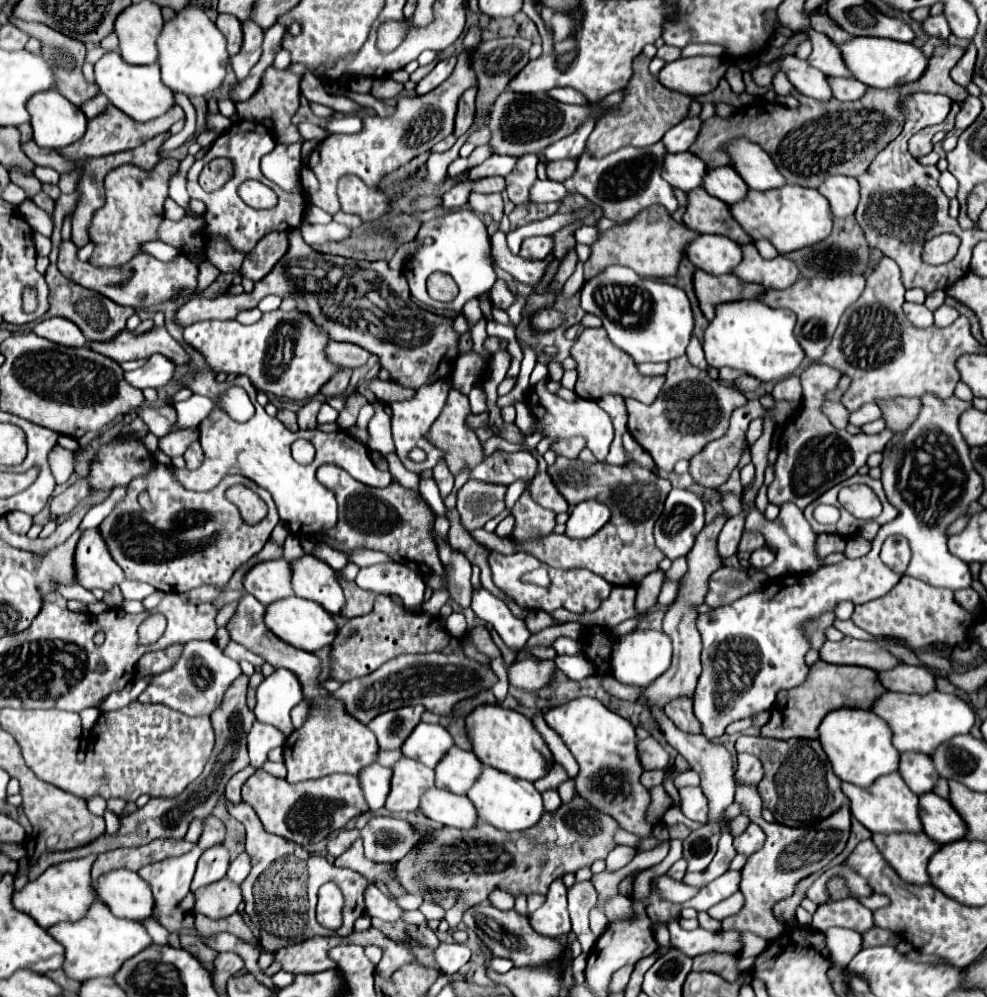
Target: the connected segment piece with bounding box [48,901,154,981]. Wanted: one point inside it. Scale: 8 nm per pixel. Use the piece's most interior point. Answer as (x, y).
(97, 946)

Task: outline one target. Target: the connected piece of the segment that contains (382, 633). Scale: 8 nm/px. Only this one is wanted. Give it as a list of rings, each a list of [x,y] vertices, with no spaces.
[[[378,595],[376,605],[368,615],[350,619],[338,631],[330,653],[332,677],[338,681],[364,677],[398,655],[442,651],[446,649],[448,641],[450,635],[442,629],[442,625],[438,625],[438,619],[426,617],[426,613],[406,613],[402,607],[394,605],[386,595]]]

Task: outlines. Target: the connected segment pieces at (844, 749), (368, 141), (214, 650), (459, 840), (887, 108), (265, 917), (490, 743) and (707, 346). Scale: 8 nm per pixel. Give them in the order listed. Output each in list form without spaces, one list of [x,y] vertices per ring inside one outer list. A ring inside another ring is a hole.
[[[836,709],[822,721],[820,737],[826,755],[834,765],[834,773],[848,783],[858,787],[870,787],[878,777],[896,773],[900,767],[900,751],[892,745],[892,729],[876,713],[862,709]]]
[[[464,49],[460,53],[460,61],[452,75],[432,89],[426,95],[404,95],[396,99],[394,113],[390,117],[378,117],[378,115],[362,115],[362,129],[354,135],[330,135],[310,155],[310,169],[316,173],[320,181],[320,191],[316,193],[316,203],[320,209],[324,209],[330,215],[336,215],[340,211],[340,201],[336,195],[336,183],[344,175],[356,175],[360,177],[370,189],[378,189],[382,179],[396,171],[398,167],[406,165],[420,153],[430,151],[432,143],[446,139],[454,133],[454,117],[456,117],[456,103],[460,95],[468,87],[476,87],[476,77],[466,61],[466,53],[470,49]]]
[[[188,641],[178,665],[154,677],[148,689],[138,697],[140,703],[164,703],[172,709],[178,709],[186,715],[210,715],[214,705],[222,701],[222,693],[234,681],[234,675],[240,675],[242,669],[236,661],[222,655],[220,647],[214,641]]]
[[[574,795],[568,805],[560,805],[556,813],[544,813],[542,821],[526,833],[506,833],[492,825],[480,825],[478,829],[438,829],[438,841],[418,853],[408,853],[396,865],[396,877],[406,887],[406,893],[418,893],[418,889],[460,889],[462,897],[458,905],[447,910],[444,919],[455,929],[462,913],[486,901],[494,889],[508,891],[512,897],[540,893],[544,895],[550,883],[566,873],[576,873],[582,867],[592,867],[594,861],[606,859],[616,847],[612,835],[618,829],[610,817],[602,817],[596,809],[590,809],[582,797]]]
[[[940,47],[930,57],[930,69],[922,81],[914,81],[914,85],[900,85],[900,89],[868,89],[862,101],[842,103],[838,99],[832,101],[814,101],[810,97],[802,97],[796,93],[800,107],[790,109],[782,105],[748,105],[738,109],[730,119],[710,117],[702,123],[702,133],[690,149],[694,155],[702,157],[710,169],[732,165],[732,159],[726,151],[726,145],[732,139],[746,137],[752,143],[758,143],[778,165],[782,175],[792,185],[802,187],[818,187],[830,175],[850,175],[866,171],[870,161],[880,153],[890,141],[894,141],[904,127],[904,113],[900,111],[900,101],[914,91],[930,91],[948,95],[952,101],[962,103],[968,97],[968,91],[956,85],[950,77],[950,69],[960,61],[964,49],[960,47]]]
[[[228,803],[228,813],[236,817],[246,827],[246,853],[252,859],[252,871],[246,881],[242,881],[242,897],[246,903],[246,915],[252,925],[260,931],[258,941],[264,951],[274,953],[282,947],[302,943],[314,935],[332,935],[334,931],[324,929],[316,921],[316,899],[320,885],[334,881],[348,897],[348,915],[344,913],[344,923],[336,935],[350,935],[354,931],[354,921],[364,915],[364,889],[368,885],[366,877],[356,871],[340,869],[326,861],[322,855],[310,855],[302,845],[292,843],[284,837],[272,835],[262,827],[256,811],[248,803],[232,805]]]
[[[482,705],[482,709],[474,709],[474,713],[470,713],[470,721],[466,721],[466,725],[470,725],[474,755],[478,755],[478,759],[488,767],[494,767],[498,771],[504,771],[520,779],[538,781],[554,765],[554,755],[548,743],[538,733],[532,719],[524,717],[518,711],[504,709],[500,705],[486,705],[486,707]]]
[[[738,301],[738,305],[722,305],[714,321],[704,331],[704,353],[710,367],[740,369],[760,381],[780,381],[794,375],[806,353],[794,337],[796,317],[786,309],[772,309],[762,301]]]

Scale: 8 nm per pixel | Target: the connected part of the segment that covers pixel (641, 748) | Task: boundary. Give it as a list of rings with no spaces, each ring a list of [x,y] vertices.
[[[648,737],[638,743],[638,755],[644,769],[666,769],[670,761],[668,751],[654,737]]]

